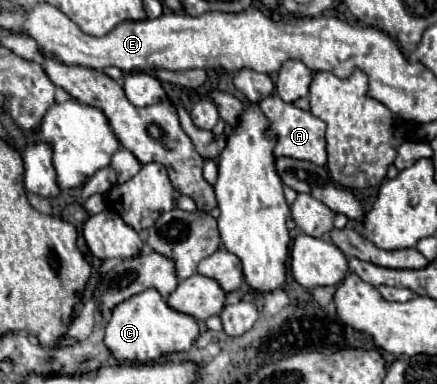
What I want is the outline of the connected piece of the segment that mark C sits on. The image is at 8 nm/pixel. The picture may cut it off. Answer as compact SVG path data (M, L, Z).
M148 288L120 302L112 310L112 318L106 326L104 342L108 344L108 348L112 348L116 360L146 364L146 362L160 360L160 356L164 354L188 350L196 338L198 338L198 320L190 314L182 314L170 308L156 288Z

